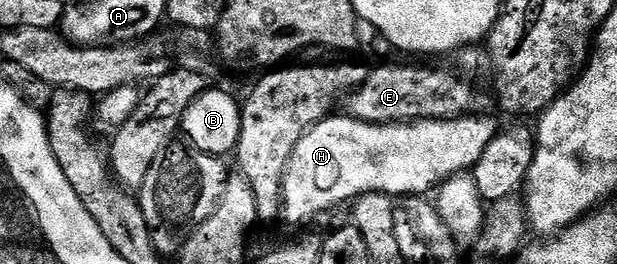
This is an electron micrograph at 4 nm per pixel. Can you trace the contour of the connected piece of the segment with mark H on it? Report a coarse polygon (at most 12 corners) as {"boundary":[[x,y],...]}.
{"boundary":[[329,116],[284,169],[292,226],[471,171],[492,118]]}

